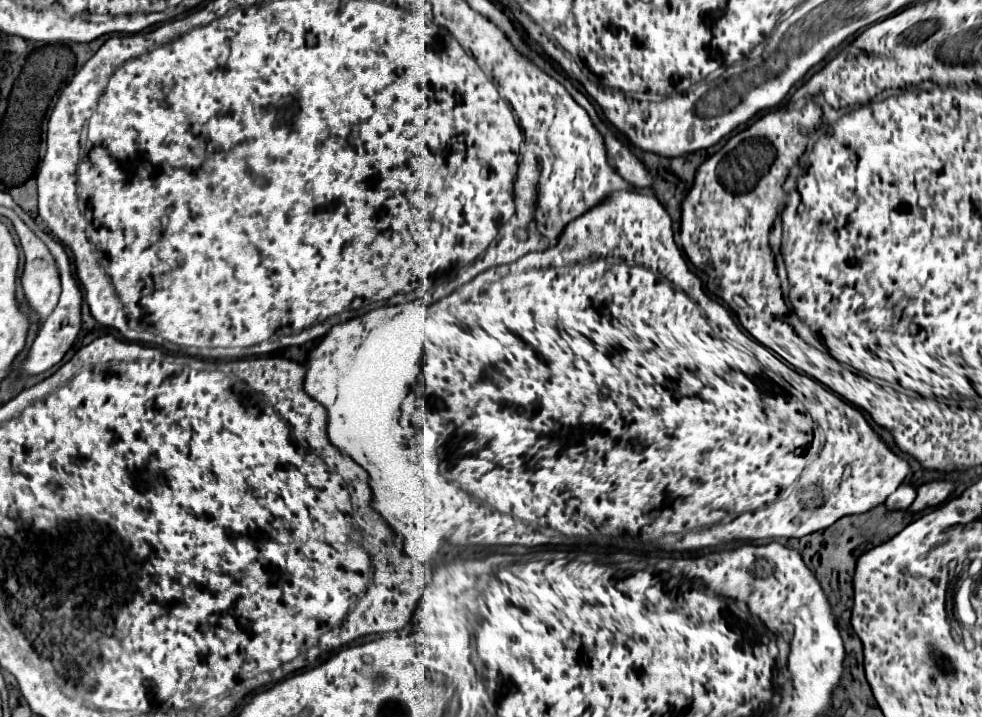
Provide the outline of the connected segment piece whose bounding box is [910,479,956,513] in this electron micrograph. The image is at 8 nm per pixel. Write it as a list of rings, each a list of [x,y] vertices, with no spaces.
[[[952,479],[924,483],[918,487],[918,495],[916,495],[914,503],[910,505],[910,509],[916,513],[916,511],[922,511],[926,507],[936,507],[936,505],[946,501],[946,497],[952,493],[954,487],[956,487],[956,483]]]

